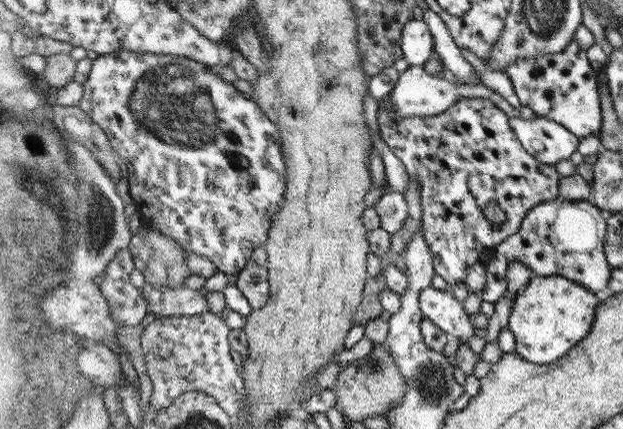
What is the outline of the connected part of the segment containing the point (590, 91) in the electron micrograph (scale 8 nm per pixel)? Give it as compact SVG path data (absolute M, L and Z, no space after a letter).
M575 38L559 53L517 58L504 72L509 75L520 103L529 106L536 115L559 122L578 138L600 135L602 109L597 95L598 75Z

